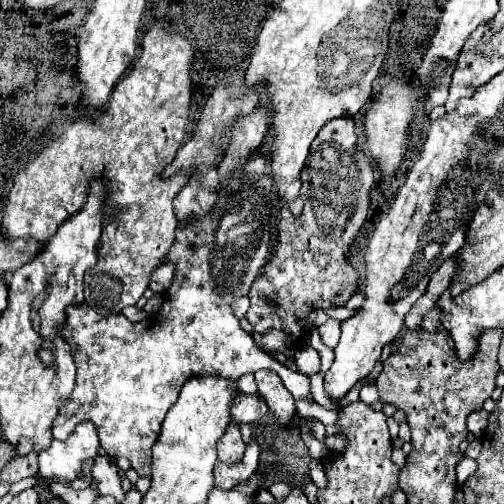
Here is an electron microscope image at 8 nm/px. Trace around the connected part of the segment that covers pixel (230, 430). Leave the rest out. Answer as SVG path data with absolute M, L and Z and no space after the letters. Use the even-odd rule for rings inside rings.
M229 424L225 434L217 442L217 460L225 462L225 464L237 464L237 462L241 462L243 452L245 452L245 444L241 440L239 426Z

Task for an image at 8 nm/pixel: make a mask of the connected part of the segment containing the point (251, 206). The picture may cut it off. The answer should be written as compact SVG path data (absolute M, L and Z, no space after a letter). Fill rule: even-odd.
M261 152L251 156L251 160L247 162L247 172L239 172L239 176L231 180L231 188L227 188L227 192L217 192L217 202L205 218L193 222L191 226L177 226L175 244L167 254L167 262L173 262L177 266L177 272L171 288L165 292L165 302L155 316L135 323L129 322L123 314L103 318L87 304L67 306L67 318L61 336L71 346L77 366L77 380L71 396L65 400L65 404L59 406L59 414L53 420L51 432L55 440L65 440L79 422L89 420L97 428L101 448L111 458L125 456L139 476L149 478L151 446L159 438L165 414L177 402L181 386L193 376L219 376L223 380L237 382L243 374L273 370L279 374L285 388L295 398L311 398L309 378L297 370L289 370L285 364L273 360L267 352L263 352L255 344L255 340L245 330L241 330L239 320L235 320L235 314L229 306L231 300L249 294L255 276L259 276L263 264L267 262L269 230L277 204L275 186L271 176L267 174L269 164Z

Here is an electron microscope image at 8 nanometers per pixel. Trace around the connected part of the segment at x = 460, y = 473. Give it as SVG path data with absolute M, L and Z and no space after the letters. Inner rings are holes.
M463 458L463 460L457 464L457 468L455 468L459 484L463 484L463 480L467 480L467 478L475 472L475 468L477 468L477 462L475 462L475 460L471 460L471 458Z

